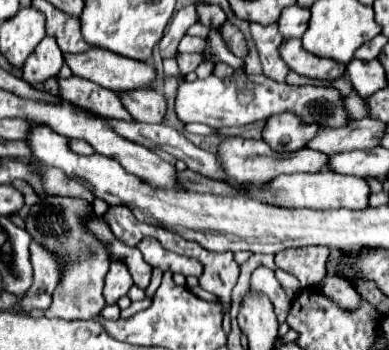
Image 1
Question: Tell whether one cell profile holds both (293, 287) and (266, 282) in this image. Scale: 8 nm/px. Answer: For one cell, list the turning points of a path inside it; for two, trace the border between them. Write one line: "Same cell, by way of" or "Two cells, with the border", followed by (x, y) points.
Two cells, with the border (274, 270), (275, 275), (279, 280), (279, 283), (281, 283), (283, 289), (285, 289), (287, 295), (292, 300)

